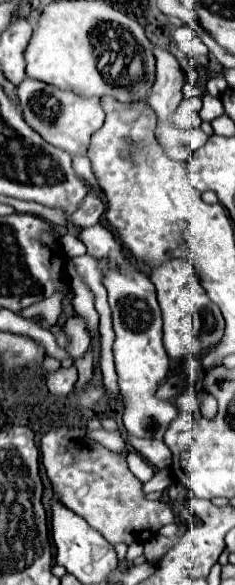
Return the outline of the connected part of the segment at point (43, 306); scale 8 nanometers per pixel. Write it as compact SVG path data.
M62 291L56 292L51 297L22 309L18 315L29 319L41 314L49 325L55 325L62 312L62 300L64 296L65 294Z

